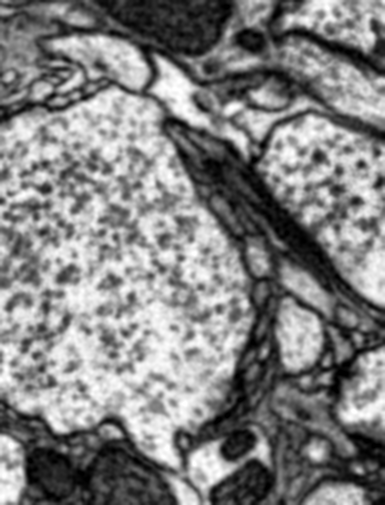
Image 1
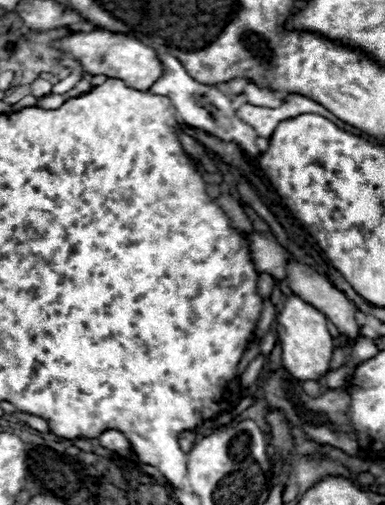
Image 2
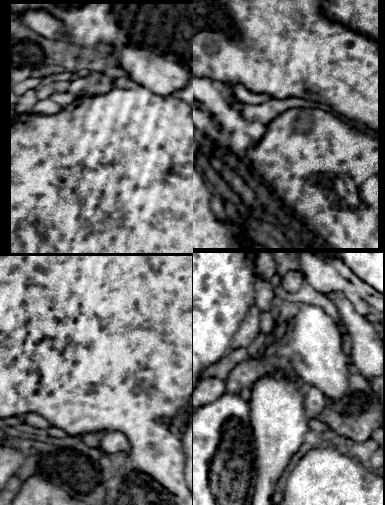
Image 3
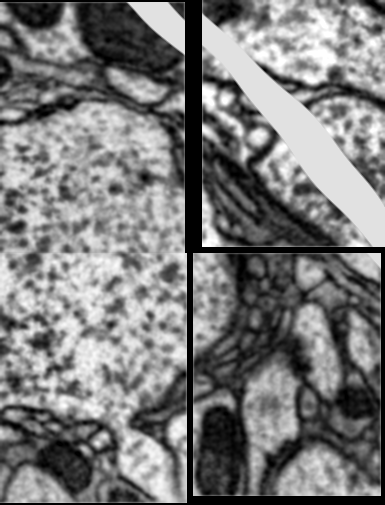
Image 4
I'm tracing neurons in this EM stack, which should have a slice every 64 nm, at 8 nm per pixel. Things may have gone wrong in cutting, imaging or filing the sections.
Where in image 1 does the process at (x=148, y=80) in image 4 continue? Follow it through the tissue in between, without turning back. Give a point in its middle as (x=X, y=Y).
(x=105, y=56)

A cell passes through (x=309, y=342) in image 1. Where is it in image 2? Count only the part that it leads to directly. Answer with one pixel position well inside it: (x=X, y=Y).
(x=307, y=345)

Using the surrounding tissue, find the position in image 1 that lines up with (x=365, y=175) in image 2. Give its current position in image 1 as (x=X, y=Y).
(x=372, y=171)

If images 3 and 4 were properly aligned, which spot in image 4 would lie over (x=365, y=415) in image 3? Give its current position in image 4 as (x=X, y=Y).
(x=357, y=416)

